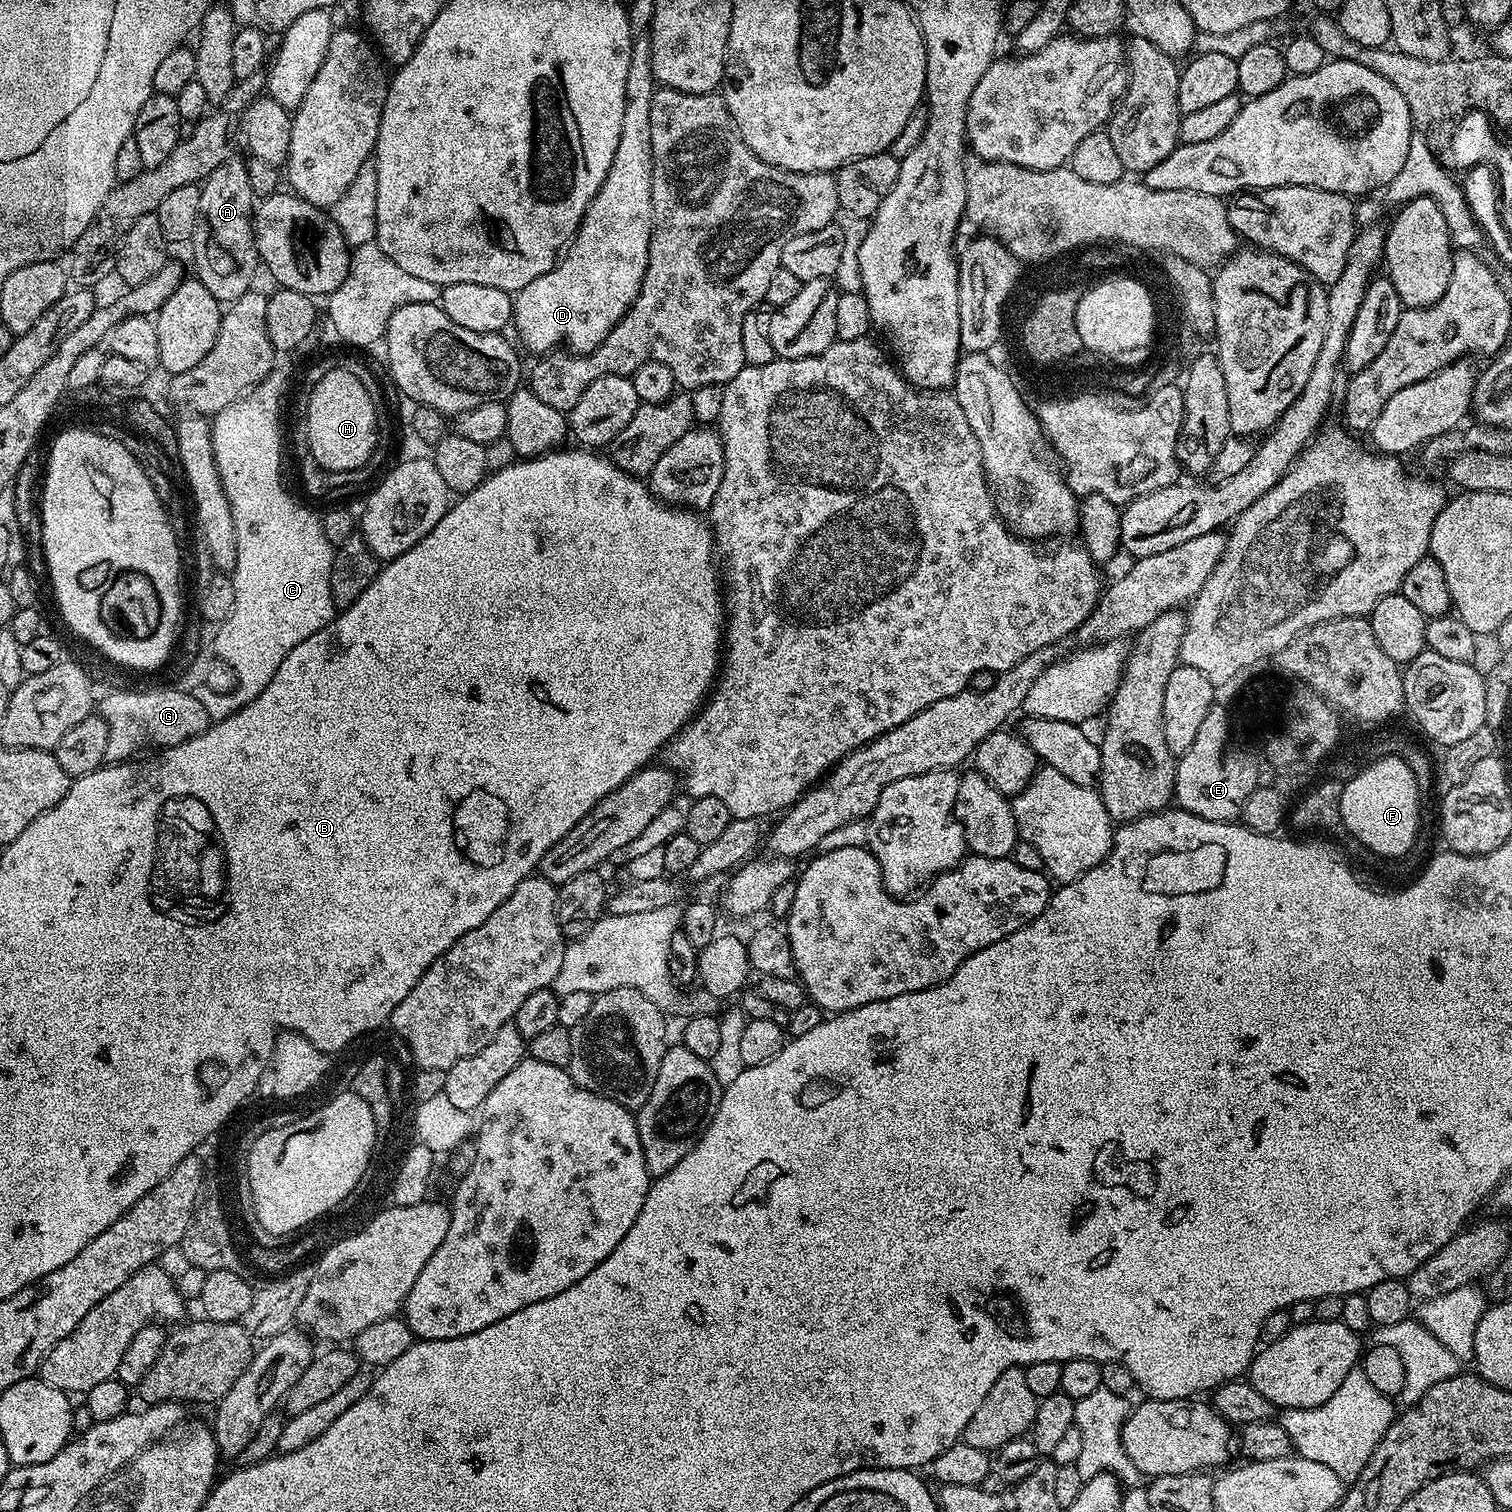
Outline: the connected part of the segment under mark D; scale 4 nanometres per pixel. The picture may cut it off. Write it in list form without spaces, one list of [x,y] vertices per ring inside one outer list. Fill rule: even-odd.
[[[640,34],[632,41],[630,70],[626,73],[626,106],[622,114],[622,134],[618,134],[618,150],[614,150],[614,162],[606,180],[594,194],[590,206],[580,223],[580,229],[570,241],[563,258],[542,278],[534,278],[530,286],[515,293],[512,302],[512,324],[520,340],[535,354],[547,354],[563,346],[573,354],[593,352],[614,330],[614,326],[630,310],[636,301],[642,278],[648,265],[648,239],[652,233],[652,151],[650,150],[650,102],[657,90],[652,76],[650,54],[652,44],[647,35]]]

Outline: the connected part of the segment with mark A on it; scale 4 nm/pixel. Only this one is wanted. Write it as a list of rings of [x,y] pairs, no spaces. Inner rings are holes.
[[[234,154],[226,162],[222,162],[222,166],[218,166],[218,170],[214,170],[208,177],[200,184],[200,222],[196,226],[196,235],[191,241],[190,249],[196,255],[196,272],[194,272],[195,279],[202,282],[202,286],[206,286],[206,290],[210,290],[210,294],[214,294],[214,298],[219,300],[221,305],[227,306],[234,303],[238,298],[242,298],[242,294],[253,291],[254,284],[252,279],[256,276],[256,268],[261,267],[260,255],[256,249],[256,239],[252,233],[252,217],[254,215],[254,197],[250,190],[250,178],[248,177],[248,165],[242,159],[239,160],[239,155]]]

